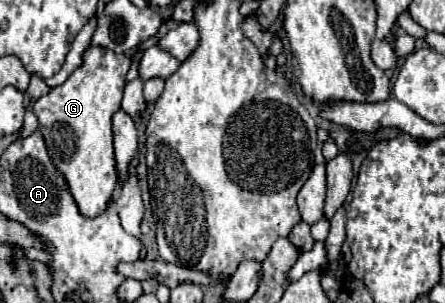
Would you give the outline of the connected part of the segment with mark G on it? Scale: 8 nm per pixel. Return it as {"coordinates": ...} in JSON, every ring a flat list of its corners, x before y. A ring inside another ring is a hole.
{"coordinates":[[91,46,83,54,83,64,65,80,65,84,41,96,33,106,49,156,65,178,69,192,85,218,95,218,105,212,105,206,117,188,119,174,113,154,111,116,121,108,129,66,131,58,127,54,115,54,113,50]]}

